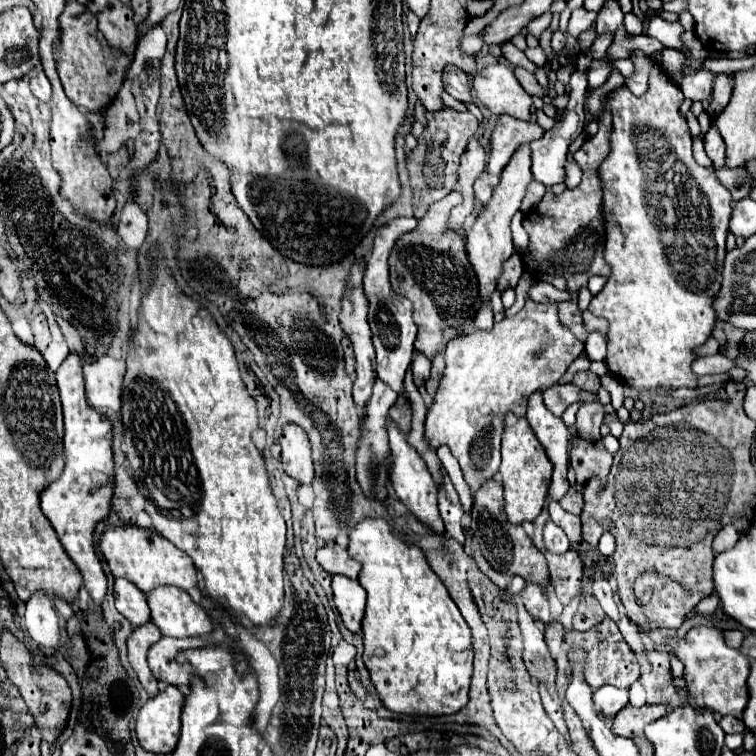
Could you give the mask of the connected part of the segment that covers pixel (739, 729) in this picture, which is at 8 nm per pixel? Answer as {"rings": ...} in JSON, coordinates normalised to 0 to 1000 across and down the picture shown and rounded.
{"rings":[[[967,946],[954,948],[954,951],[951,951],[951,959],[954,959],[954,964],[956,964],[959,970],[985,970],[983,954],[975,951],[975,948],[967,948]]]}

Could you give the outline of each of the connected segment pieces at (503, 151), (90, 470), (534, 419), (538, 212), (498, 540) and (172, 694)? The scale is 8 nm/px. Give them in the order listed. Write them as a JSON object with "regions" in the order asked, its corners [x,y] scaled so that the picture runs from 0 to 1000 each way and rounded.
{"regions":[[[[669,151],[660,153],[657,168],[649,179],[649,205],[644,213],[644,226],[649,231],[663,231],[681,197],[689,189],[702,189],[705,184],[718,181],[718,176],[721,171],[710,160],[689,160]]],[[[94,467],[75,488],[75,512],[81,520],[83,549],[86,549],[86,620],[81,631],[65,639],[54,649],[54,673],[73,697],[89,734],[104,750],[112,779],[118,782],[126,800],[134,800],[142,787],[142,766],[134,753],[134,742],[123,726],[126,692],[144,681],[144,663],[149,655],[149,597],[147,597],[147,557],[118,538],[112,528],[112,509],[107,480]]],[[[705,520],[700,525],[700,541],[697,541],[697,557],[702,560],[702,567],[708,570],[713,586],[724,597],[726,610],[731,612],[731,631],[726,642],[726,657],[742,660],[750,647],[750,620],[753,620],[753,570],[742,552],[734,552],[716,528],[716,520]]],[[[798,147],[795,155],[790,157],[792,173],[790,179],[774,184],[769,197],[758,205],[761,213],[771,224],[771,239],[761,253],[745,253],[739,258],[734,255],[721,255],[716,269],[697,282],[692,290],[692,300],[700,308],[700,337],[692,335],[694,348],[700,358],[718,358],[726,364],[742,364],[750,369],[750,385],[758,390],[758,398],[739,401],[739,425],[745,430],[755,433],[761,446],[769,451],[776,448],[776,435],[771,430],[769,411],[763,409],[763,382],[774,380],[782,364],[808,364],[808,353],[798,340],[800,329],[800,287],[798,287],[798,253],[792,242],[792,218],[800,213],[800,208],[808,200],[808,176],[811,176],[811,160],[808,160],[808,147]]],[[[644,634],[631,652],[626,655],[626,671],[623,671],[623,702],[626,710],[634,718],[636,731],[647,742],[652,753],[671,755],[679,761],[689,761],[697,771],[708,769],[718,774],[726,766],[724,742],[721,734],[705,721],[705,716],[697,710],[692,697],[679,697],[671,689],[671,681],[665,676],[665,644],[655,634]]],[[[221,906],[184,938],[179,967],[192,993],[218,999],[234,988],[239,970],[237,938],[242,933],[242,922],[245,919],[234,909]]]]}

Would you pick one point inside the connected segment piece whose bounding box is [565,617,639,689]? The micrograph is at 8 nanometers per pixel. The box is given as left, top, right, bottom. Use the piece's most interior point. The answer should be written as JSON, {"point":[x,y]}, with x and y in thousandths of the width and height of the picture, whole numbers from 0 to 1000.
{"point":[810,874]}

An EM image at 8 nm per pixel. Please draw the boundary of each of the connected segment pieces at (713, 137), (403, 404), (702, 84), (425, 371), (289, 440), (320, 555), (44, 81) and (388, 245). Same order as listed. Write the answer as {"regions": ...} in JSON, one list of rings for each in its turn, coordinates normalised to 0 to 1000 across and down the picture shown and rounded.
{"regions":[[[[946,165],[935,173],[935,179],[930,181],[930,189],[933,189],[933,200],[940,208],[946,224],[956,221],[959,218],[959,189],[956,189],[956,181]]],[[[528,522],[522,536],[515,541],[515,552],[522,552],[522,557],[528,557],[528,565],[536,573],[544,570],[544,533],[533,522]]],[[[925,91],[917,99],[903,102],[901,120],[914,134],[935,134],[943,123],[943,97]]],[[[552,467],[546,475],[546,501],[552,512],[562,509],[562,504],[567,501],[567,491],[570,491],[570,478],[560,472],[560,467]]],[[[380,562],[369,586],[374,591],[374,623],[398,642],[411,642],[411,631],[417,628],[417,612],[411,607],[411,589],[406,573],[401,573],[401,567],[396,567],[393,562]]],[[[430,721],[430,724],[419,726],[419,742],[438,761],[451,758],[451,761],[459,761],[459,763],[470,766],[478,755],[478,745],[464,739],[459,726],[454,726],[448,721]]],[[[52,94],[49,102],[41,104],[41,120],[44,120],[44,126],[46,126],[49,131],[54,131],[54,134],[60,134],[60,136],[67,131],[67,110],[65,110],[65,104],[60,102],[57,94]]],[[[528,287],[528,290],[517,292],[517,295],[501,300],[493,332],[491,332],[488,345],[485,345],[483,366],[480,366],[483,390],[488,396],[488,430],[491,430],[491,438],[493,438],[493,456],[496,456],[496,464],[499,464],[499,496],[512,509],[517,509],[517,515],[525,517],[525,520],[530,520],[536,491],[544,483],[546,451],[549,451],[549,443],[552,443],[552,430],[546,425],[546,403],[544,403],[544,398],[538,398],[536,393],[522,390],[522,385],[517,382],[517,374],[515,374],[515,337],[517,337],[517,332],[522,327],[522,319],[533,308],[546,306],[549,298],[552,298],[549,287]]]]}

